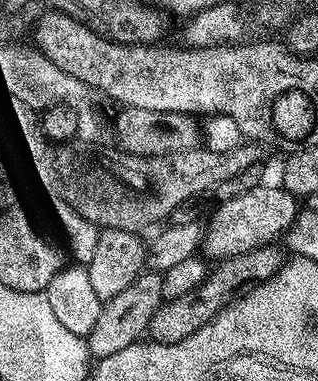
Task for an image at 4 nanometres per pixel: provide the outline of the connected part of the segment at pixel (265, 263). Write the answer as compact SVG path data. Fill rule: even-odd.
M277 244L265 245L256 251L248 251L244 255L225 258L222 265L203 285L182 293L179 297L167 300L152 315L152 323L148 330L151 342L167 345L168 343L180 343L180 339L188 339L188 335L196 335L200 327L226 309L234 301L238 300L243 293L254 288L255 285L263 285L268 279L272 279L284 268L282 253Z

